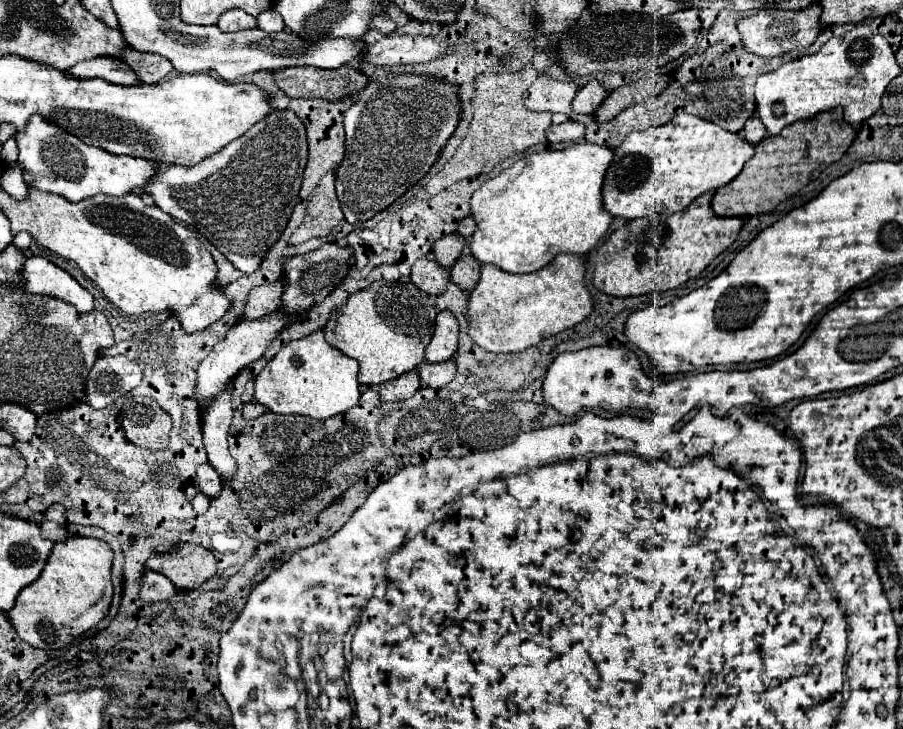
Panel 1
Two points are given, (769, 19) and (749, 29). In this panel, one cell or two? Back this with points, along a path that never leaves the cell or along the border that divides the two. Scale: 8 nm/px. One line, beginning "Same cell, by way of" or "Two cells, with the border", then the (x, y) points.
Same cell, by way of (758, 20)

